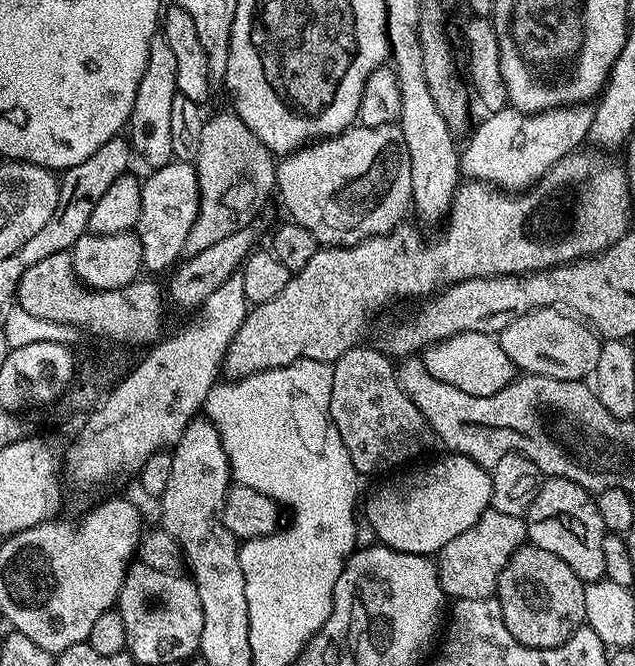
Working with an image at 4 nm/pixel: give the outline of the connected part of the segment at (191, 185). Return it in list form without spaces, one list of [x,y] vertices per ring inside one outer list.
[[[173,162],[149,171],[148,177],[143,177],[140,189],[142,190],[142,214],[138,218],[134,229],[140,238],[142,246],[142,262],[147,271],[160,272],[163,268],[171,269],[181,259],[184,250],[184,239],[190,234],[190,226],[194,226],[194,218],[198,214],[200,205],[200,191],[196,189],[196,170],[191,163]]]

